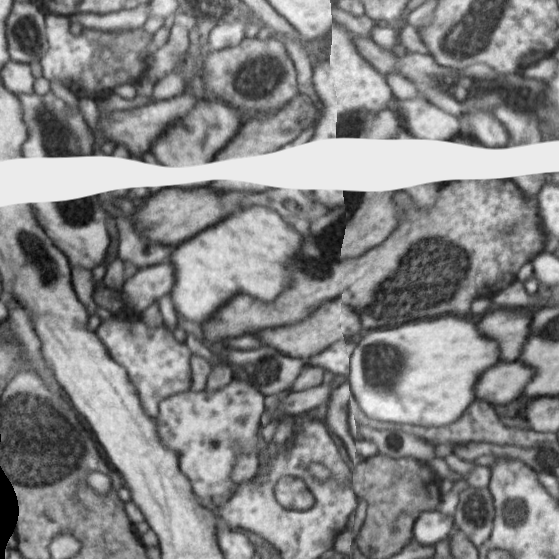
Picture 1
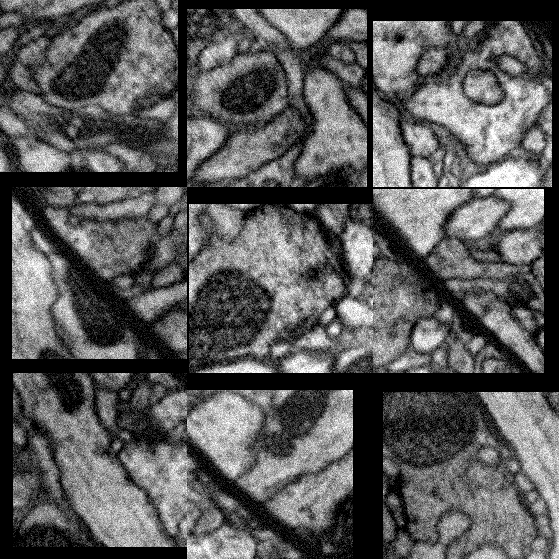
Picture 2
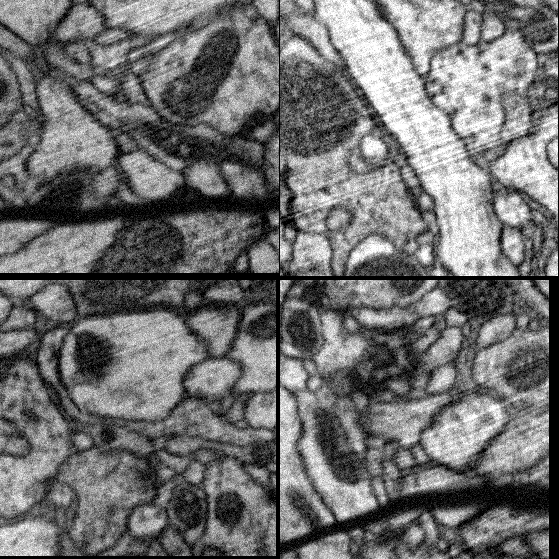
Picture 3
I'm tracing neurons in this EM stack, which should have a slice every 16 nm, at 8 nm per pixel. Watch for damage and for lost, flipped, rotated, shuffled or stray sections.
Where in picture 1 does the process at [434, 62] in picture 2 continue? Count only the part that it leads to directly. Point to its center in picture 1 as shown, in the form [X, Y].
[246, 468]

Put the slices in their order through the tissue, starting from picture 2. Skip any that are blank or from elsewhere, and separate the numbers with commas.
2, 1, 3

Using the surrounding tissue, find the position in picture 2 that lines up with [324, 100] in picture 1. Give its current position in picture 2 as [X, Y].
[313, 113]

